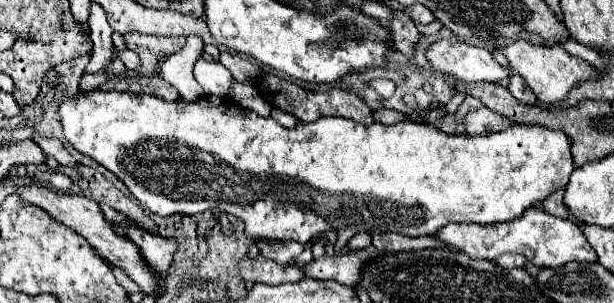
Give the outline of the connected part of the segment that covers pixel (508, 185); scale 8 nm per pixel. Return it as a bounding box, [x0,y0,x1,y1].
[59,91,573,249]

